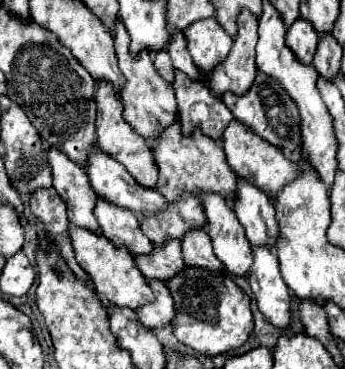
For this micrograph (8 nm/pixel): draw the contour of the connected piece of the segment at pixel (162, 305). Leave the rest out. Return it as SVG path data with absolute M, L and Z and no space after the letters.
M152 280L150 282L152 286L152 292L156 296L154 302L142 306L136 310L136 316L138 316L138 322L142 322L146 328L154 330L154 328L164 328L168 326L174 316L176 316L176 308L174 308L174 300L170 296L170 290L166 288L164 282L158 282L158 280Z

